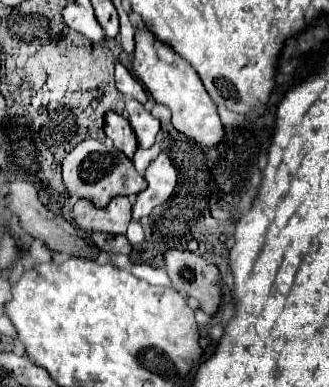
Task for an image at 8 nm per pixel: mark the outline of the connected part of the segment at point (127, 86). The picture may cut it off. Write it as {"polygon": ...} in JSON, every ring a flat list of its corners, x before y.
{"polygon":[[116,63,116,87,126,97,132,97,140,103,146,103,146,91,138,83,138,79,122,63]]}

